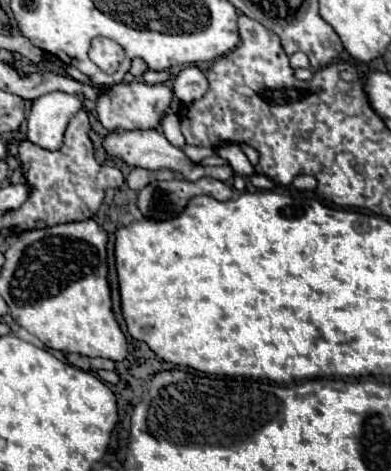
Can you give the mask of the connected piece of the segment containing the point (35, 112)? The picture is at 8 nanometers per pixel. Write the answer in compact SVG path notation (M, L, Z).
M49 92L33 102L27 118L27 138L47 150L57 150L71 116L83 108L75 94Z

